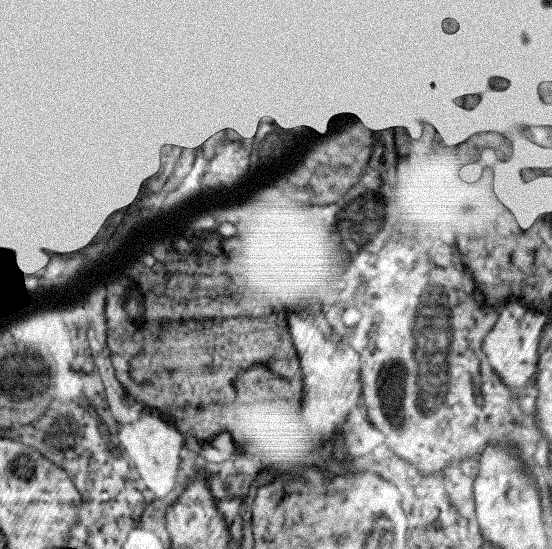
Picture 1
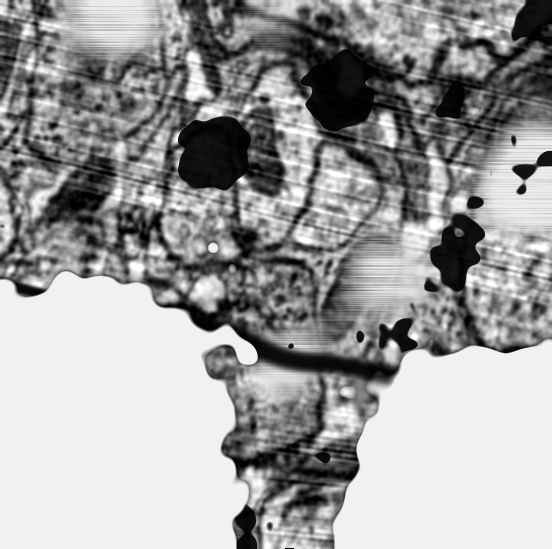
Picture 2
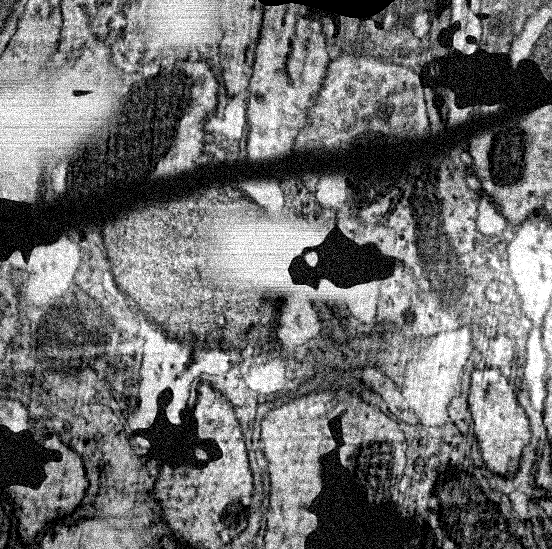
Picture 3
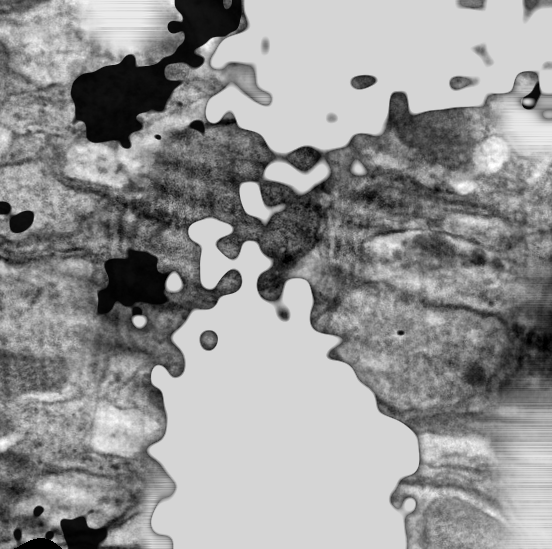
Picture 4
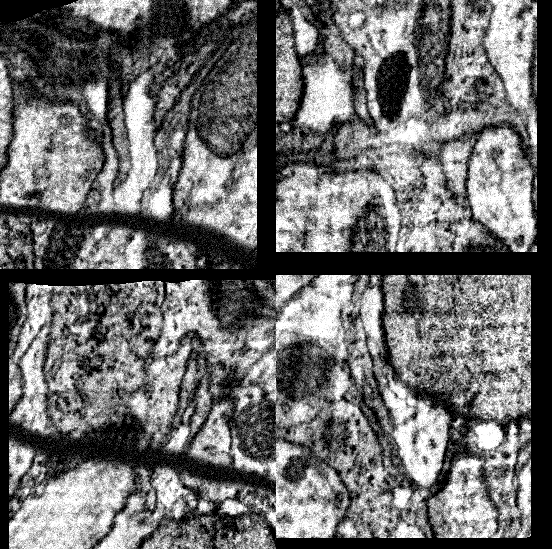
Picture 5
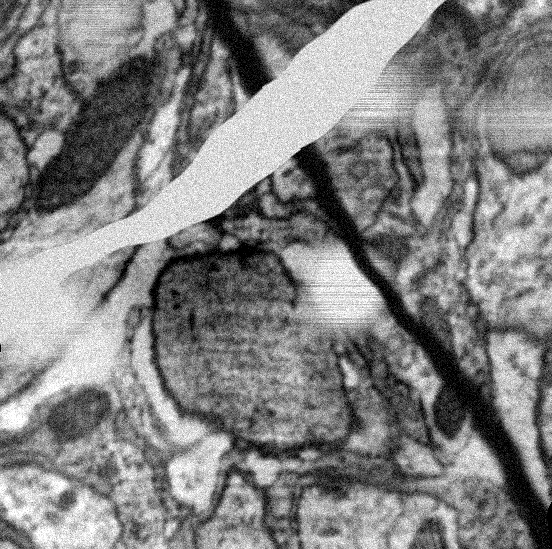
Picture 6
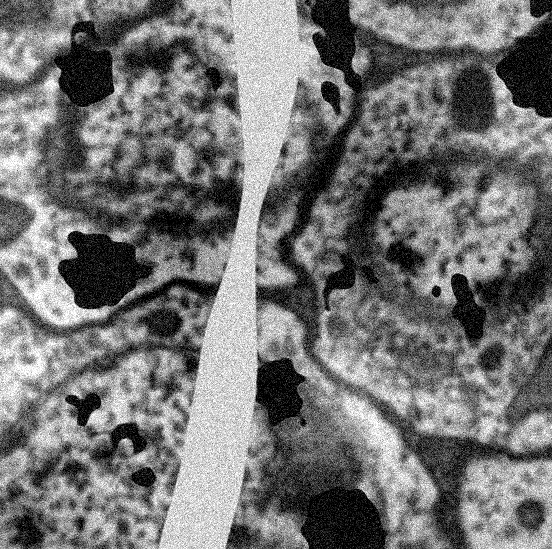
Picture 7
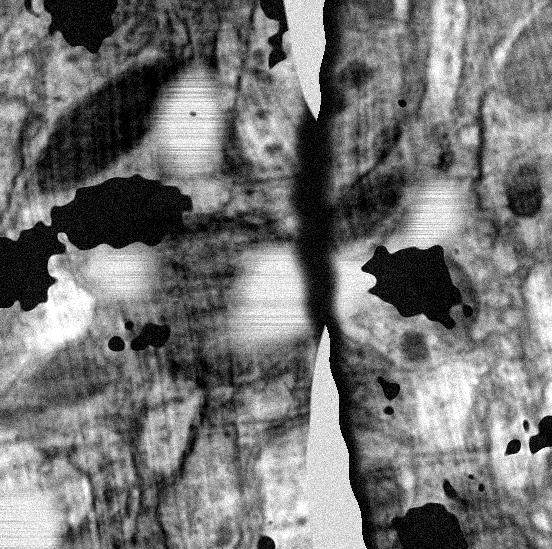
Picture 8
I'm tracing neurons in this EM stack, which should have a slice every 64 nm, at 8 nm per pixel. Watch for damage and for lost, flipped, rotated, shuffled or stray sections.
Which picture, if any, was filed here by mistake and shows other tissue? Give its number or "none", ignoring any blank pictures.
7

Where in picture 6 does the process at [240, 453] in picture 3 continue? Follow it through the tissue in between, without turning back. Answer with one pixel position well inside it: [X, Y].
[234, 535]

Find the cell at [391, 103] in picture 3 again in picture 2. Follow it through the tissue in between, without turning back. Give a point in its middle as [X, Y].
[345, 192]

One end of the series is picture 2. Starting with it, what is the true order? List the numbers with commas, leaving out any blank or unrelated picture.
2, 1, 5, 6, 4, 8, 3

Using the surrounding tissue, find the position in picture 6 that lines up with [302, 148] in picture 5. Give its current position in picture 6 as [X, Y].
[357, 479]

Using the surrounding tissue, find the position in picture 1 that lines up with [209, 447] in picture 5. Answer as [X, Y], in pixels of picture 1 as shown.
[227, 174]

